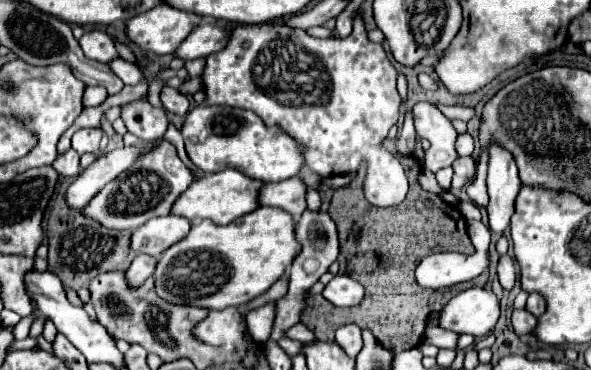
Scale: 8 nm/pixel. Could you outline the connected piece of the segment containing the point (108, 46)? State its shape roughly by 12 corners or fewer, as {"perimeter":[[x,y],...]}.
{"perimeter":[[98,30],[80,38],[86,58],[110,64],[118,56],[112,38]]}

